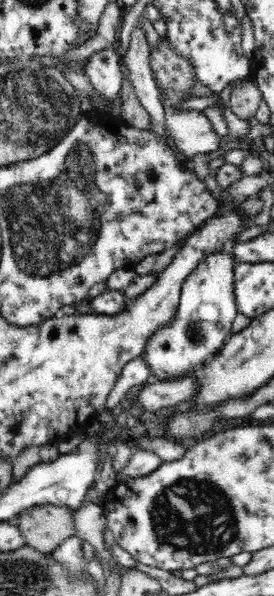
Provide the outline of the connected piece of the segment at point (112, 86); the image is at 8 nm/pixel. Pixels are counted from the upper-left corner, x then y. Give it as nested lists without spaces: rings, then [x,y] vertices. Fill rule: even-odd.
[[[108,49],[93,52],[84,63],[84,71],[91,85],[101,94],[117,99],[122,86],[121,61],[119,65],[101,65],[99,59],[107,59]],[[105,51],[105,53],[101,53]]]

